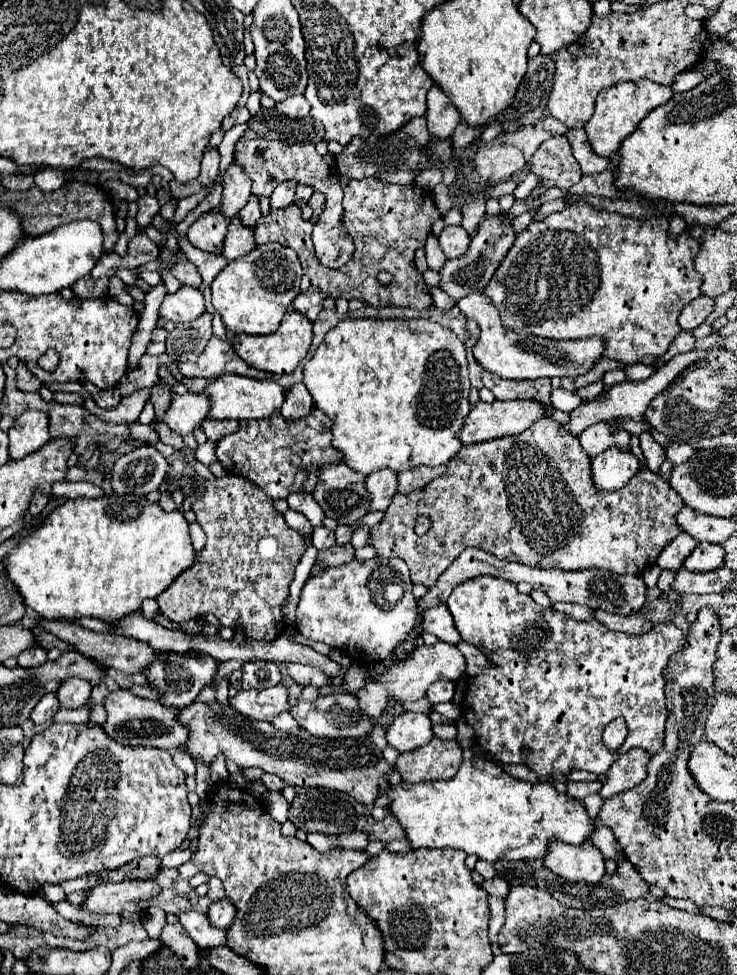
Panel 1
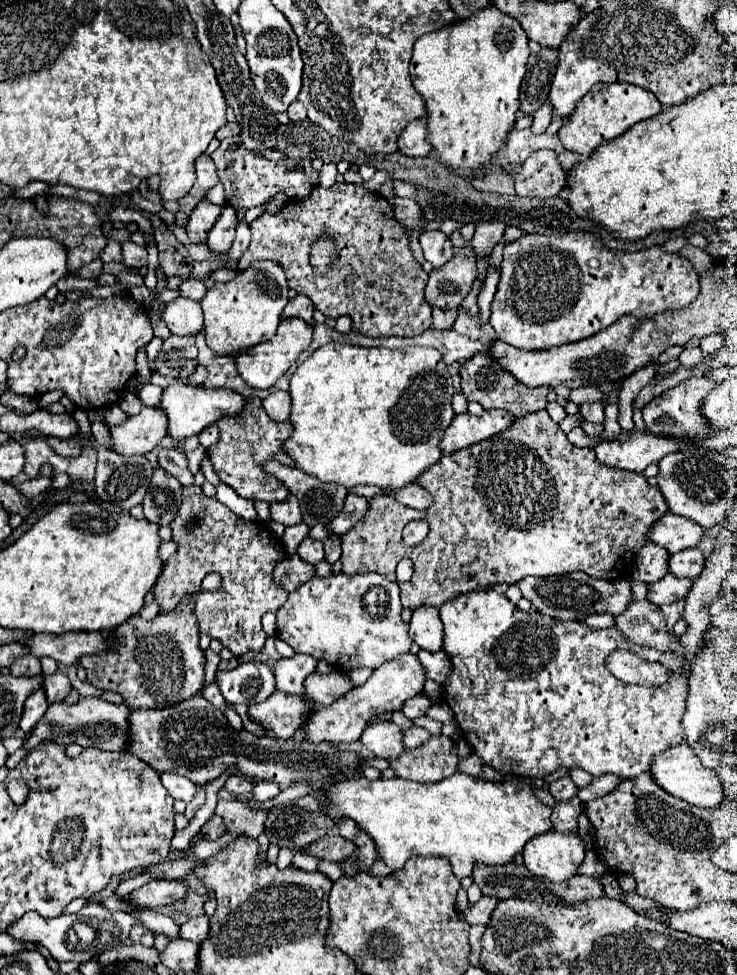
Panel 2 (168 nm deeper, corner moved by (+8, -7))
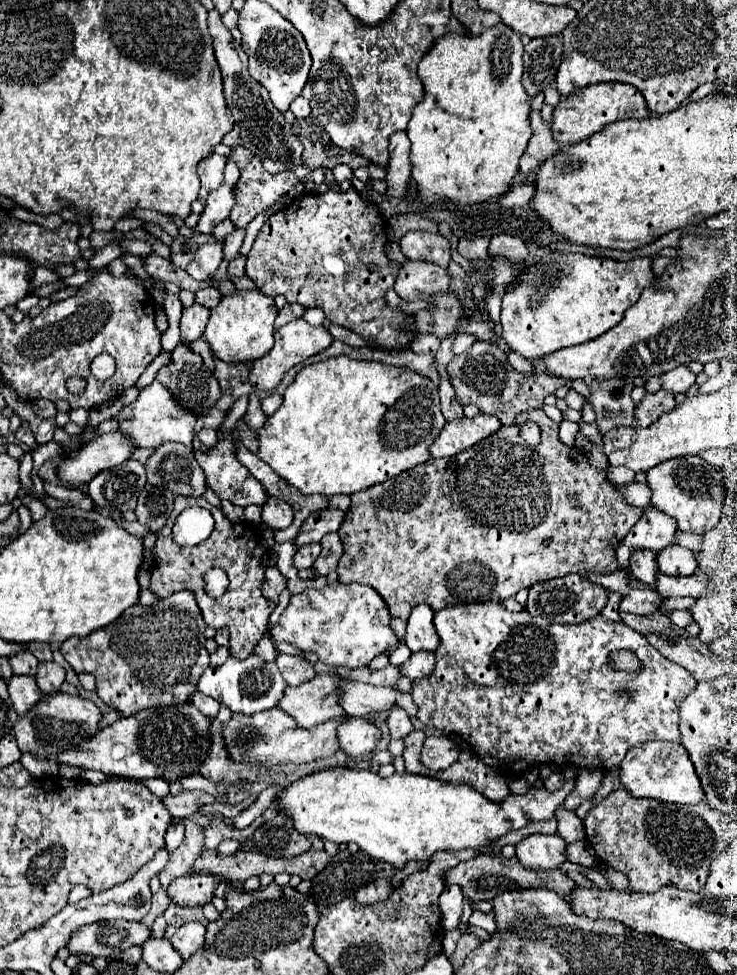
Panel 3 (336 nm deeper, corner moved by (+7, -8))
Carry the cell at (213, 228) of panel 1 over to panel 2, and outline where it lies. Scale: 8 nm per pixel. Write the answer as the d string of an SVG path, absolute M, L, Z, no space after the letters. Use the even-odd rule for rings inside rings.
M201 200L195 210L189 216L189 224L187 224L187 236L191 242L205 242L209 230L213 228L213 224L217 222L217 218L221 216L221 208L209 200Z

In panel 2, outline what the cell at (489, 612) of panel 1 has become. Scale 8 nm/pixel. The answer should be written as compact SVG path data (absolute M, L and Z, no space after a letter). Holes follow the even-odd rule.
M483 590L483 592L469 592L469 594L461 594L449 602L445 602L439 608L439 616L443 622L443 630L445 630L445 638L443 638L443 652L449 656L453 668L449 672L449 678L443 682L445 694L443 700L449 704L449 708L453 710L455 722L459 724L465 740L469 742L471 750L481 756L481 760L485 760L487 764L493 764L493 768L497 768L499 772L511 774L515 778L521 776L529 776L529 778L545 778L547 774L555 772L557 768L583 768L593 776L601 776L601 774L615 774L619 778L637 778L639 774L645 772L645 768L649 768L649 760L653 760L653 756L657 756L657 752L671 748L673 744L681 744L685 740L685 732L681 728L681 716L685 710L685 696L687 696L687 680L689 680L689 664L685 664L685 660L669 656L669 654L661 654L661 652L653 652L651 648L645 646L637 646L635 642L631 642L627 636L623 636L615 626L607 628L607 630L591 630L587 628L583 622L559 622L559 620L551 620L549 616L541 616L541 612L531 610L531 612L523 612L519 610L505 594L499 594L495 590ZM617 648L625 648L631 652L637 652L641 656L645 656L645 660L649 662L659 662L663 664L667 670L671 670L671 678L653 688L647 686L637 686L637 684L625 684L619 682L607 668L605 668L605 656Z

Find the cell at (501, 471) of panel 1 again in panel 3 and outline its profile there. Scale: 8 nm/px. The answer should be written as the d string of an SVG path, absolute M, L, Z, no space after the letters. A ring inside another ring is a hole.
M532 409L532 411L524 411L518 415L514 425L502 425L494 435L482 439L480 443L476 443L474 447L446 457L446 459L430 459L406 473L400 473L398 477L384 481L382 485L374 485L370 489L364 489L362 493L354 493L352 497L352 505L346 511L346 519L338 531L342 545L344 545L344 553L338 561L338 581L340 583L364 583L374 587L384 601L388 603L388 609L392 613L392 617L402 617L408 619L412 609L418 603L428 603L434 611L440 611L442 607L448 605L458 605L458 603L476 603L476 601L504 601L508 597L514 597L520 589L528 589L534 583L540 581L548 581L554 577L564 577L570 573L578 573L578 575L586 575L586 573L612 573L616 571L618 559L616 559L616 547L622 541L622 537L626 537L626 533L636 525L638 517L642 517L642 513L646 511L646 507L634 507L628 505L624 495L618 491L618 487L608 479L608 469L598 469L594 467L588 457L570 445L564 445L558 437L558 423L550 421L550 417L542 411L542 409ZM526 421L534 421L540 427L540 443L530 447L522 437L520 437L520 427Z

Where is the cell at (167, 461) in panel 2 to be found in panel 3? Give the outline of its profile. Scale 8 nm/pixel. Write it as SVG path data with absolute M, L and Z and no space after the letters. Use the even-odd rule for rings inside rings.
M166 443L160 445L148 459L146 463L146 471L148 471L148 483L156 485L156 487L166 487L172 493L178 495L192 495L192 497L200 497L206 491L206 477L202 473L202 467L198 465L198 461L194 461L194 453L192 449L180 445L180 443Z

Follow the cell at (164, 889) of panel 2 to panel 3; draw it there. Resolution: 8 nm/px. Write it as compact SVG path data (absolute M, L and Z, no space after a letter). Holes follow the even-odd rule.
M190 873L184 875L176 881L172 881L166 889L168 897L172 903L178 903L180 907L196 907L204 905L212 899L216 885L220 883L218 877L214 875L200 875L200 873Z

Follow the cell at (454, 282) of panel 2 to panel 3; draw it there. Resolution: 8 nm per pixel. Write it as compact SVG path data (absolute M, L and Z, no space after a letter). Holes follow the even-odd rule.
M408 261L402 265L394 291L406 299L428 299L434 293L450 291L452 275L448 269L442 269L426 261Z

